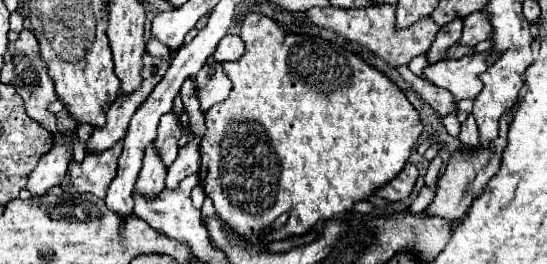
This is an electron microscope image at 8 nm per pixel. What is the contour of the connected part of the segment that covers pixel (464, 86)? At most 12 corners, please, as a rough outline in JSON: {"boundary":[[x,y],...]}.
{"boundary":[[487,52],[427,66],[425,76],[455,100],[483,88]]}

